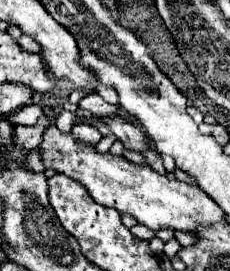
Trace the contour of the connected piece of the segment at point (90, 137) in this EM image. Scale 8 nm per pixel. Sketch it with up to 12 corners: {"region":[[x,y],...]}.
{"region":[[92,125],[72,129],[78,141],[96,145],[102,135]]}

